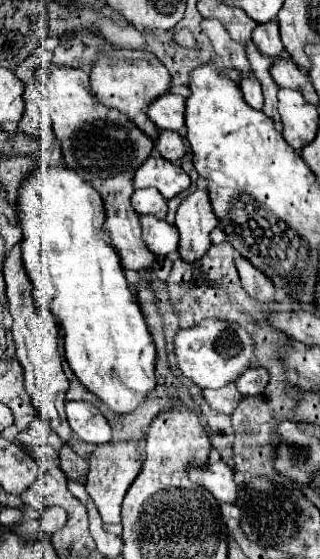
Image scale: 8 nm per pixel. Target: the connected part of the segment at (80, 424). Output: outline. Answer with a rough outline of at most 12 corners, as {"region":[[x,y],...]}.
{"region":[[66,402],[68,424],[88,444],[112,438],[104,416],[88,402]]}

